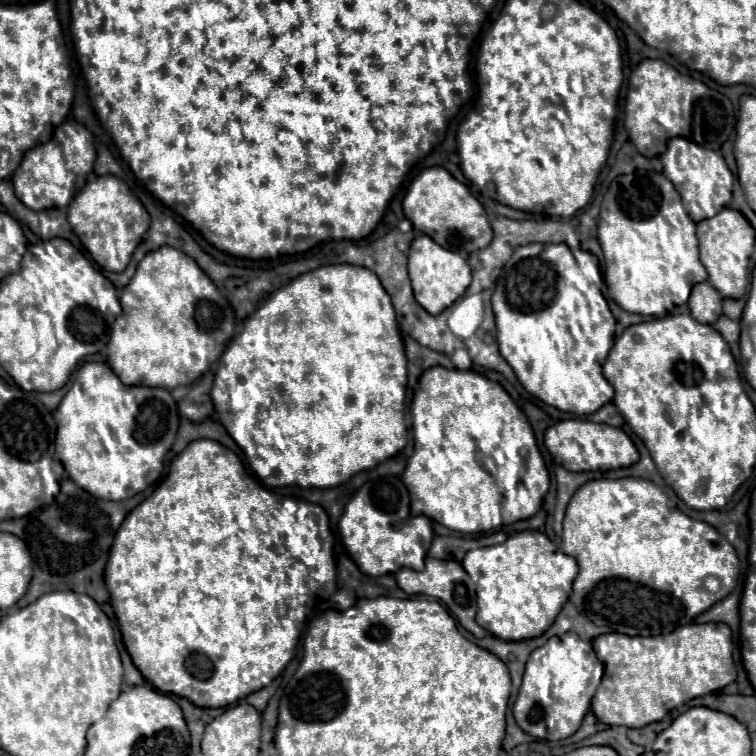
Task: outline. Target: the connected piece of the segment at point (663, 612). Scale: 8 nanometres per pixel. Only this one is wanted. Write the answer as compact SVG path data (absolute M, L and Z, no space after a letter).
M622 478L622 480L590 480L584 486L580 486L576 490L576 494L572 496L568 508L566 508L566 518L564 518L564 534L562 534L562 552L576 558L578 562L578 576L574 580L574 590L570 594L570 602L578 608L580 614L584 614L586 618L590 618L596 626L608 626L614 632L620 634L628 634L628 636L658 636L658 634L668 634L678 626L684 624L692 624L694 618L698 614L702 614L704 610L708 610L710 606L714 606L716 602L720 602L722 598L726 598L738 580L738 572L740 572L740 562L736 556L736 550L732 548L732 544L710 524L700 522L700 520L692 520L686 514L682 514L676 504L650 480L642 480L642 478Z

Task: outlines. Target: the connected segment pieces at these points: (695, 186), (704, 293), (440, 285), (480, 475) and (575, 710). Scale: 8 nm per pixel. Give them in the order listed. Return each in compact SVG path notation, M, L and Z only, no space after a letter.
M672 138L668 142L668 150L660 156L660 160L664 166L664 176L674 184L674 188L682 196L682 204L694 222L712 218L732 200L734 176L728 170L724 158L714 150L702 148L686 138Z
M700 282L692 288L688 306L690 306L690 314L698 322L714 324L722 314L722 296L708 282Z
M418 234L412 240L408 254L408 274L410 274L414 298L428 314L440 314L442 310L452 306L466 292L472 280L470 266L460 254L438 246L430 236L424 234Z
M434 366L420 376L410 414L416 450L402 480L412 496L412 512L420 512L450 530L478 534L530 518L540 510L550 486L548 470L528 418L498 382L472 370Z
M574 632L550 638L544 646L536 648L528 662L522 678L522 686L514 704L514 718L518 726L542 740L562 740L572 736L590 710L592 696L602 680L604 665L596 658L592 644L582 640Z

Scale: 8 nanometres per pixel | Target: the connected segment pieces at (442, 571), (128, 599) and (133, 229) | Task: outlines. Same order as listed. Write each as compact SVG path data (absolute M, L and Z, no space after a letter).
M428 558L426 560L426 568L422 572L416 572L416 570L410 570L410 568L402 568L400 572L396 572L396 582L398 582L398 586L406 594L424 594L424 596L432 596L432 598L444 602L448 606L448 610L456 616L456 620L462 624L462 628L466 628L468 632L472 632L476 638L484 638L486 636L486 630L480 628L476 624L476 620L474 620L474 616L476 616L474 582L464 572L462 564L458 564L456 560Z
M194 440L174 458L174 462L170 464L170 472L155 487L153 493L124 518L110 548L104 578L110 592L110 604L120 624L124 646L134 666L154 688L166 694L188 698L202 708L222 708L268 686L294 658L306 618L318 600L329 599L336 590L337 563L329 519L324 516L327 515L326 511L319 505L290 498L278 500L268 488L264 488L264 484L260 484L260 480L252 478L244 470L240 458L230 448L214 440Z
M108 174L88 180L86 186L74 196L68 212L68 222L100 268L108 272L124 272L132 258L132 252L150 226L150 216L142 202L130 192L126 182Z

